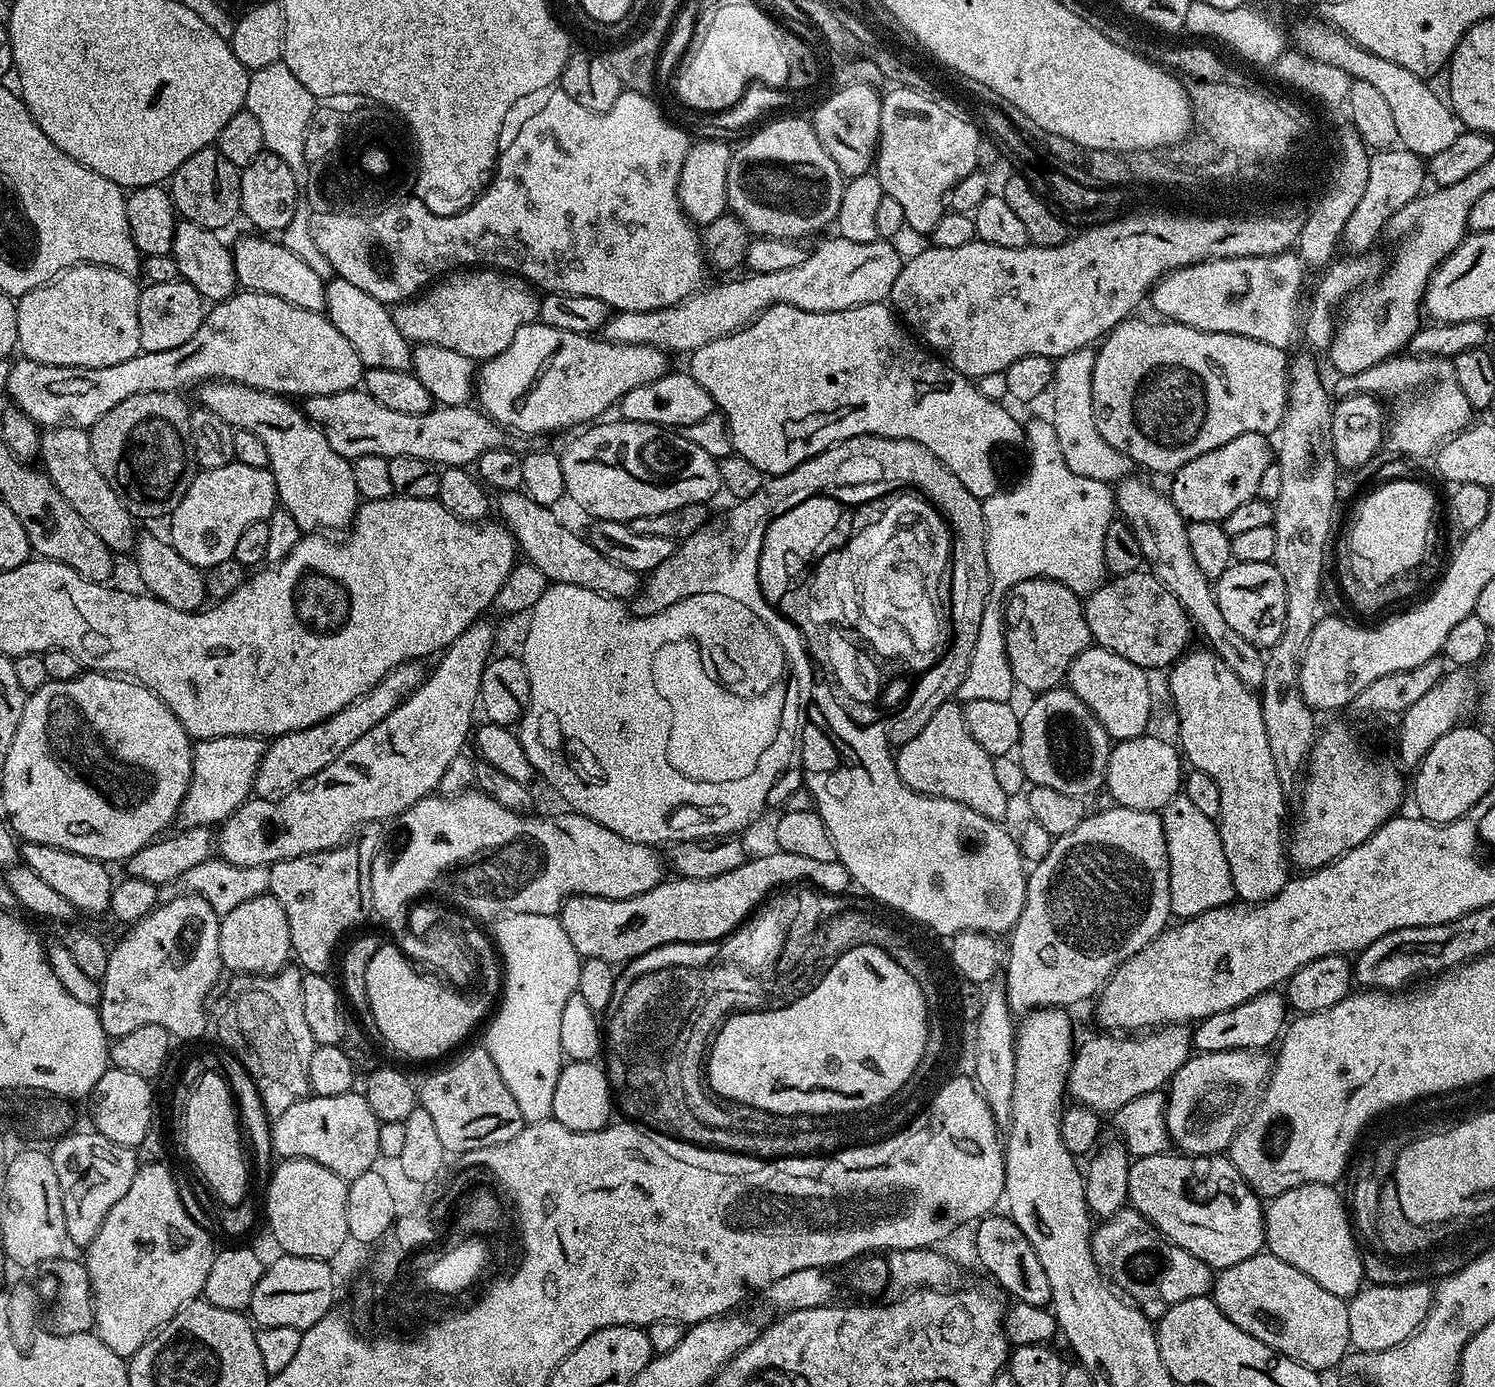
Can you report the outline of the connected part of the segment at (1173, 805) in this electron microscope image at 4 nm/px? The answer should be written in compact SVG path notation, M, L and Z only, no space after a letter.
M1178 795L1163 809L1166 850L1170 866L1170 906L1172 916L1187 918L1214 910L1234 900L1232 875L1222 850L1222 838L1216 820L1206 818L1191 804L1190 798Z

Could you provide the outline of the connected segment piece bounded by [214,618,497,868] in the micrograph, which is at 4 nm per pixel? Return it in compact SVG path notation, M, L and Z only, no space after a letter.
M484 618L477 620L454 643L443 649L436 669L427 673L424 683L389 716L382 718L378 726L366 730L366 734L362 734L354 746L346 746L346 750L342 750L342 754L330 762L330 766L312 777L310 786L295 788L281 800L249 798L242 806L238 806L238 810L226 817L215 833L214 848L219 859L234 866L268 868L280 860L293 860L306 854L339 848L365 824L395 821L407 808L433 795L439 789L436 787L443 782L452 760L459 758L467 740L469 743L474 728L472 714L478 707L482 674L496 644L497 633L493 625L488 625L486 621Z

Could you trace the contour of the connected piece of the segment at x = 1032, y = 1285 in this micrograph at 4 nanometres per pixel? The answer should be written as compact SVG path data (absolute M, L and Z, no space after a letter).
M989 1214L975 1225L976 1256L980 1264L989 1272L991 1279L1004 1289L1009 1297L1019 1303L1048 1308L1052 1303L1050 1294L1050 1278L1046 1278L1046 1270L1042 1270L1042 1262L1038 1262L1038 1254L1034 1254L1034 1246L1018 1230L1018 1226L1007 1215Z

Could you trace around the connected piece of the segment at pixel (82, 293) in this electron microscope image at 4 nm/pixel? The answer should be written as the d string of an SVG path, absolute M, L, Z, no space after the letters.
M77 264L64 269L51 283L32 289L19 297L16 300L16 342L23 359L50 366L97 368L118 366L118 362L126 362L126 358L139 356L142 351L138 334L138 298L141 285L136 283L133 277L113 268L104 268L101 264Z

